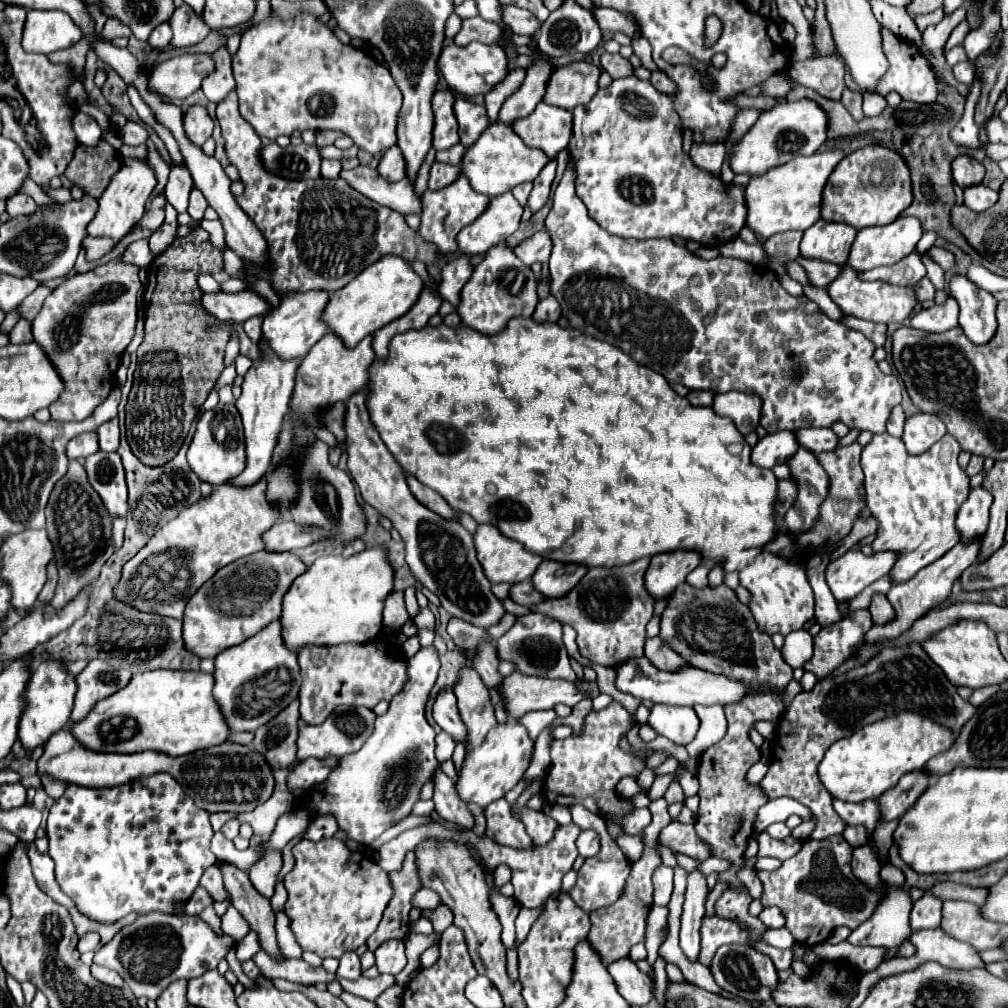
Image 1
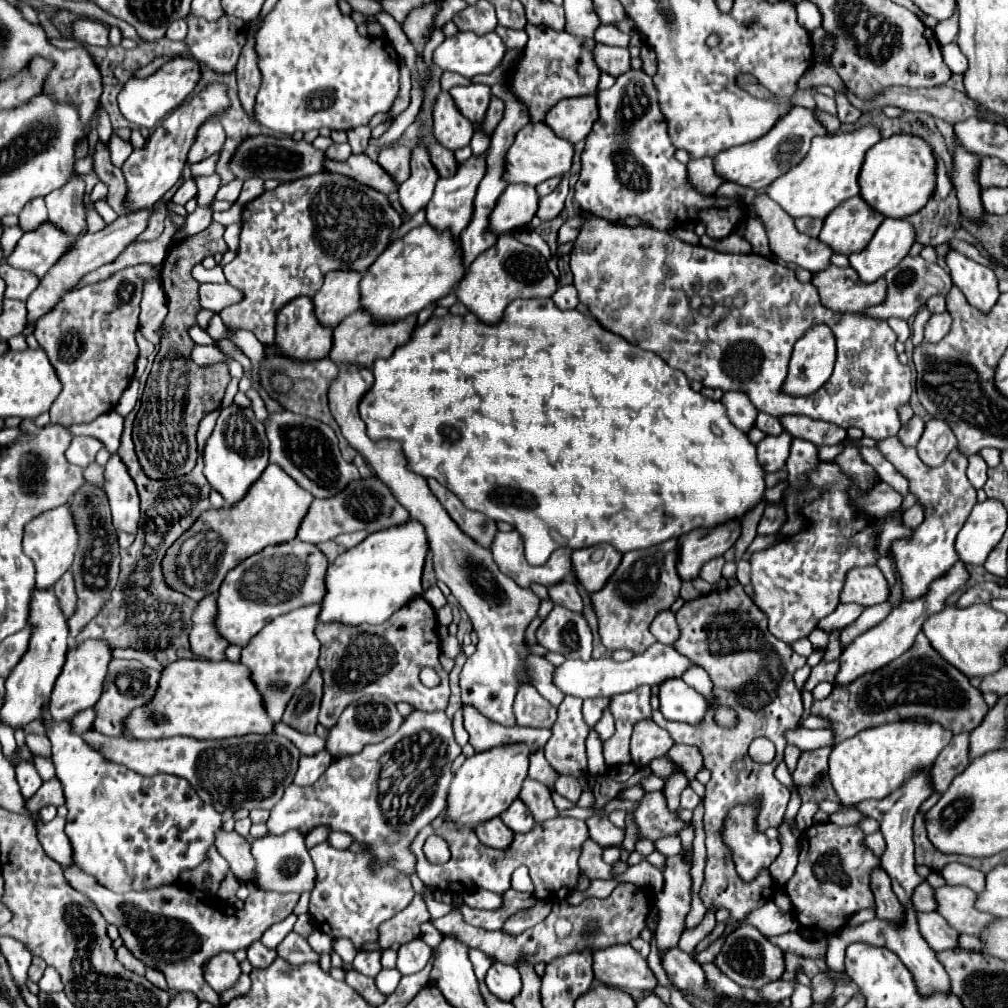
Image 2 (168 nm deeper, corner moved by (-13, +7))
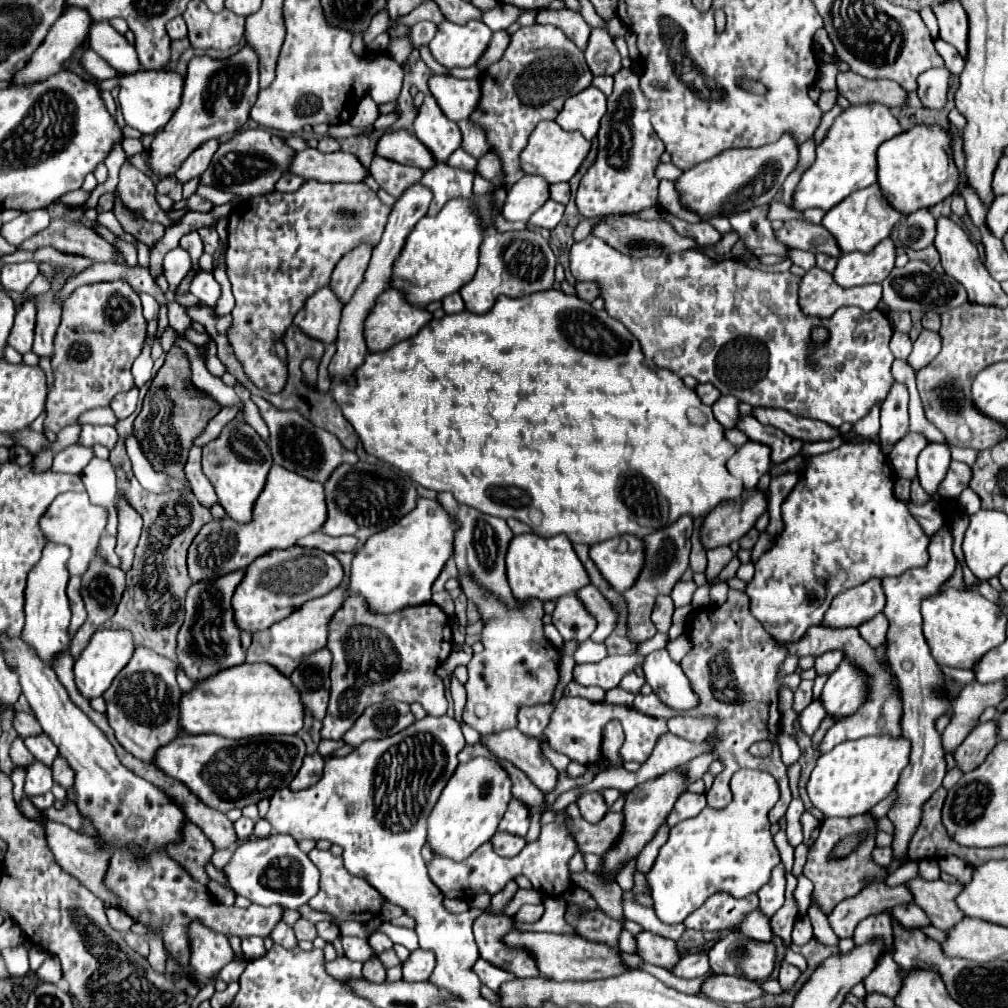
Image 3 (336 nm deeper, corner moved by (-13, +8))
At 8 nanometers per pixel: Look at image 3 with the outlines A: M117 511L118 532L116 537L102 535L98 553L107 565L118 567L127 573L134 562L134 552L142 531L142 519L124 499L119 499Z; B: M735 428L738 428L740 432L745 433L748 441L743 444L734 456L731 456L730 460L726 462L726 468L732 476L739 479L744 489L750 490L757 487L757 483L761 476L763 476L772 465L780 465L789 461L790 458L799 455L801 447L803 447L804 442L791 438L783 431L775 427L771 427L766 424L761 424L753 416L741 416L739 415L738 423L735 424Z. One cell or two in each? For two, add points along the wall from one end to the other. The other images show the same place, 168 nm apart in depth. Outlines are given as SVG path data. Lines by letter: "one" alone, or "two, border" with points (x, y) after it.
A: two, border (116, 537), (114, 551), (119, 558), (118, 567)
B: two, border (748, 440), (759, 441), (766, 445), (770, 449), (770, 462), (772, 464)

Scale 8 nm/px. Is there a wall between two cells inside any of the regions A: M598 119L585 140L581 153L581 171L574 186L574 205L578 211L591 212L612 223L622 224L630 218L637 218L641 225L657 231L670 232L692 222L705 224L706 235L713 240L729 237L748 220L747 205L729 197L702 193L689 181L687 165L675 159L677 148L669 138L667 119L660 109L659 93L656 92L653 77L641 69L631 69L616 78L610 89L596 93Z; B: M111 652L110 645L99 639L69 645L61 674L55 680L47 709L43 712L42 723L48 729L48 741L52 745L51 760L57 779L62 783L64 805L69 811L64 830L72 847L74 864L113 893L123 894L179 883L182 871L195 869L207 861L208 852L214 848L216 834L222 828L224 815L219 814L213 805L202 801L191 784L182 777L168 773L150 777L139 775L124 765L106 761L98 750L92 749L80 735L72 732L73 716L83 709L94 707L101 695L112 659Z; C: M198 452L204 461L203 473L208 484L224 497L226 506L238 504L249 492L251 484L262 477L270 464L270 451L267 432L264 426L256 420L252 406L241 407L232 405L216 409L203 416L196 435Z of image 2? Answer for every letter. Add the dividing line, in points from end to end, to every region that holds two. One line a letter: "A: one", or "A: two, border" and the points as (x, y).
A: one
B: two, border (47, 709), (49, 716), (53, 720), (68, 719), (70, 721)
C: two, border (222, 407), (212, 430), (201, 452)

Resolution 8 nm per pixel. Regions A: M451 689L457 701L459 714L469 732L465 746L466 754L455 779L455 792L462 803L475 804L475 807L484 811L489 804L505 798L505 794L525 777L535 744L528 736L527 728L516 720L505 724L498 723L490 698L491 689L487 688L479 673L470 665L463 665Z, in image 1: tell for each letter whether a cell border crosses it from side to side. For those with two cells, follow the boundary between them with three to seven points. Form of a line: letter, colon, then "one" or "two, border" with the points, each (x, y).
A: two, border (499, 724), (477, 746), (466, 751)

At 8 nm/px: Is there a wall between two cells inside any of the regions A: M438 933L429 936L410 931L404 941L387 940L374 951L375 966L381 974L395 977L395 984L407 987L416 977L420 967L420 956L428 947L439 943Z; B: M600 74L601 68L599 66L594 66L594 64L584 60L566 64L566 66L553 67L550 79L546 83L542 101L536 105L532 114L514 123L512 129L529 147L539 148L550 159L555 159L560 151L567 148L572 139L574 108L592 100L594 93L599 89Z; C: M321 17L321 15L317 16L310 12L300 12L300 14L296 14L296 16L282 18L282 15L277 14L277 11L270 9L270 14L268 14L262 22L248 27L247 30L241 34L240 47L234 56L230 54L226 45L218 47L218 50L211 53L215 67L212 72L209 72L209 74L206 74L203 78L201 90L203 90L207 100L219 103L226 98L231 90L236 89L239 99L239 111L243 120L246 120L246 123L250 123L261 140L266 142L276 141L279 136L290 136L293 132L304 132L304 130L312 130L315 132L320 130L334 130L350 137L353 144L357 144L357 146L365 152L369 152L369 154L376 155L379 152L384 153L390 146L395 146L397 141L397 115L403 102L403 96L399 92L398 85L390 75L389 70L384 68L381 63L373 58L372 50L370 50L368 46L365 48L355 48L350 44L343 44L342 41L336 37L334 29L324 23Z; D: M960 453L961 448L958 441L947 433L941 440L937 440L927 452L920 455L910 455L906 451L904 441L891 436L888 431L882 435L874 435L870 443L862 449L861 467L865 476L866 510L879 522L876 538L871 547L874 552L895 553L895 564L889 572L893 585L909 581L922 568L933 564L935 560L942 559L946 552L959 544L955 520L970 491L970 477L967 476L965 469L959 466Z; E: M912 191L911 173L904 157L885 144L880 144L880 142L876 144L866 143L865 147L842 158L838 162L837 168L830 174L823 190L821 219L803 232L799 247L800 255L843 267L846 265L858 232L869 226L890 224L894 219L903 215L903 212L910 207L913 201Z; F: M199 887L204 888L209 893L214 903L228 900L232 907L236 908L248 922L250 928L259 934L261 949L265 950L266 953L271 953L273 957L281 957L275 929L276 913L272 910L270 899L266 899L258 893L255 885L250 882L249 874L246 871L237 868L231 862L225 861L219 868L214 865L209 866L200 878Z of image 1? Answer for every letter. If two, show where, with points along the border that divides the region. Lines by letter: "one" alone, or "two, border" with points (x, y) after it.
A: two, border (404, 941), (406, 962), (395, 977)
B: two, border (542, 102), (557, 107), (572, 111)
C: two, border (233, 56), (231, 58), (231, 67), (236, 88)
D: one
E: two, border (821, 219), (842, 222), (859, 230)
F: two, border (219, 868), (223, 884), (228, 899)

